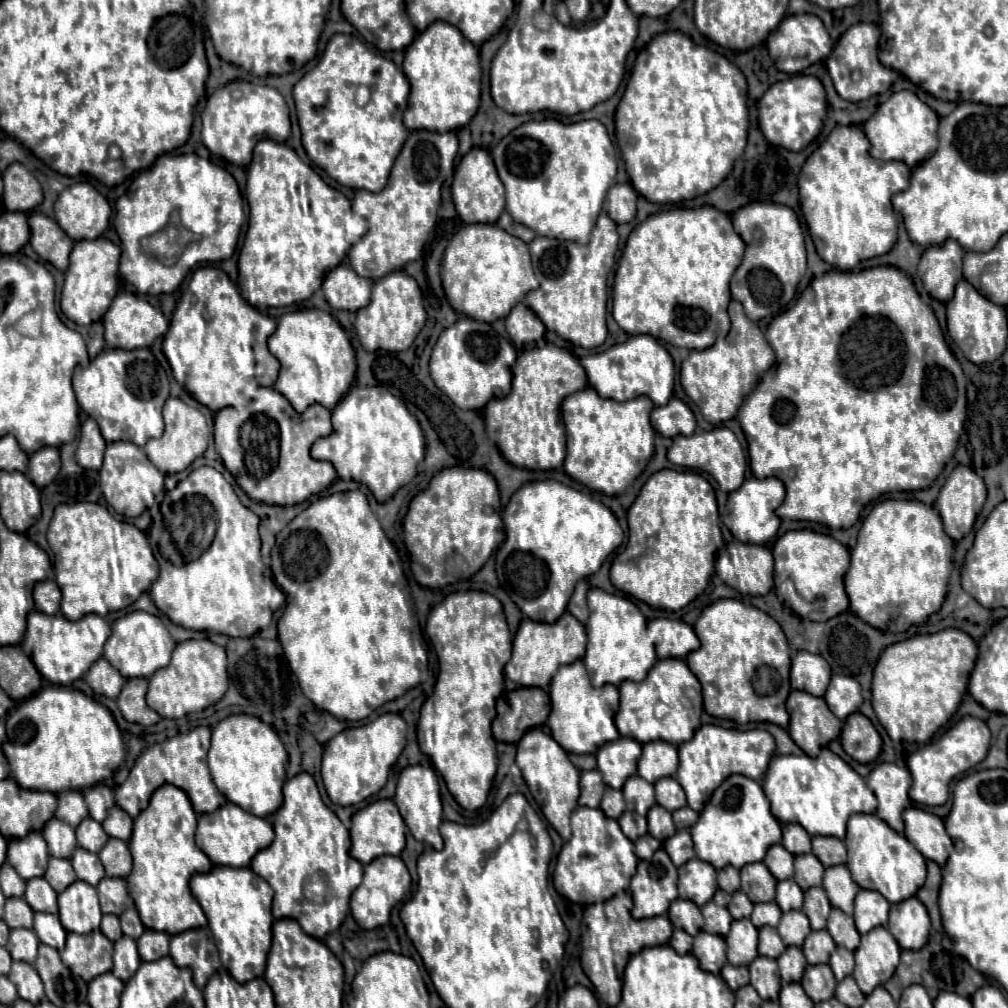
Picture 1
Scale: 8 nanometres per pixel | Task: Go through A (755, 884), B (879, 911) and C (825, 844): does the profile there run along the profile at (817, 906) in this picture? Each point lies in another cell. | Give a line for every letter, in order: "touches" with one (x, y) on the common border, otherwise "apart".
A: apart
B: apart
C: apart

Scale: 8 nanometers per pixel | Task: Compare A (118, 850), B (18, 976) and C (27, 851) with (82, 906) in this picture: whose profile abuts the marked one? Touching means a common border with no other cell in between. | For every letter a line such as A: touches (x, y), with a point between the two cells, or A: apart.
A: apart
B: apart
C: apart

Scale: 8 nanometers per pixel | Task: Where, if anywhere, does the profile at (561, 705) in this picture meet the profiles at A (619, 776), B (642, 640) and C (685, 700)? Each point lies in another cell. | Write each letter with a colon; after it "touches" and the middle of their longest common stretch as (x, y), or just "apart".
A: touches (606, 742)
B: touches (590, 680)
C: touches (617, 712)

